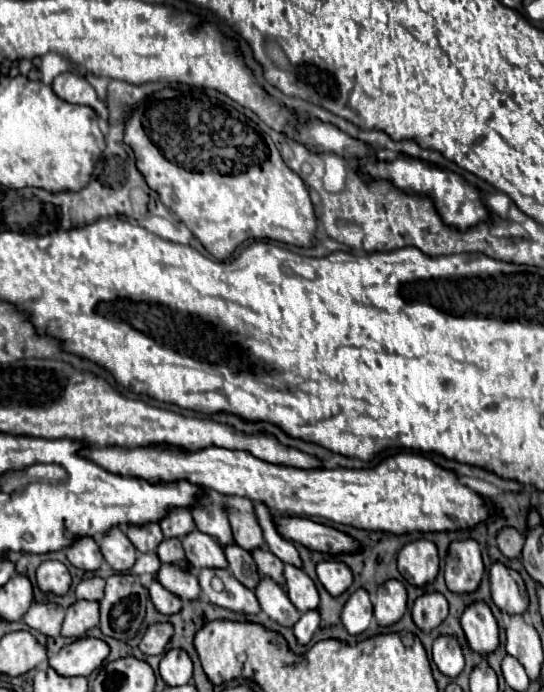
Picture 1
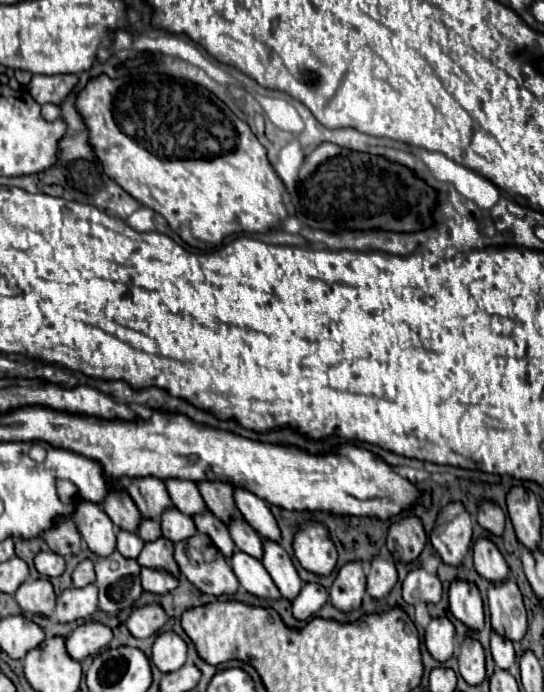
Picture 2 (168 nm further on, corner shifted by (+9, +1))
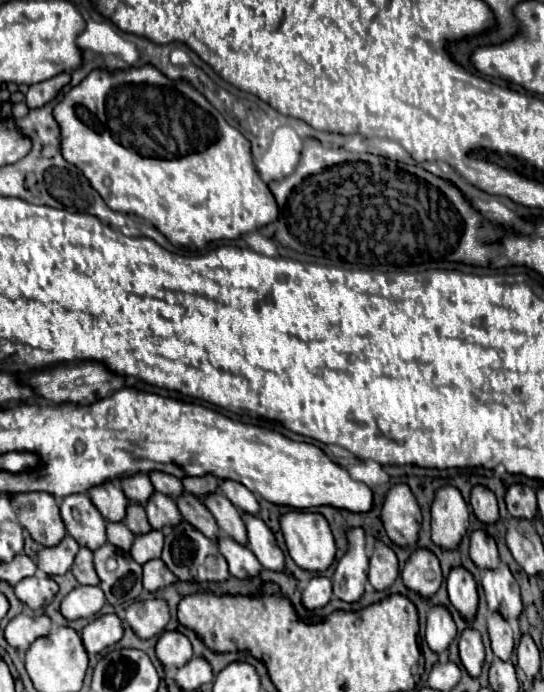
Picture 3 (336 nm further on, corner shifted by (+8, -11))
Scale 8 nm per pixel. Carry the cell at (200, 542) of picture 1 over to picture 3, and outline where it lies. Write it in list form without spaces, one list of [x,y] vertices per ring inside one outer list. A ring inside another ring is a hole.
[[[154,492],[150,500],[146,500],[144,508],[148,514],[148,522],[154,530],[162,530],[164,526],[174,526],[180,522],[180,512],[174,498],[162,496],[162,492]]]

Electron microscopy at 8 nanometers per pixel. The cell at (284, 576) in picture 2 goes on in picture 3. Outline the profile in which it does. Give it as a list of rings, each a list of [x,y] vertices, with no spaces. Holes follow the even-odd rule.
[[[242,512],[242,520],[248,532],[248,548],[258,562],[268,570],[284,570],[284,552],[278,548],[272,530],[256,514]]]

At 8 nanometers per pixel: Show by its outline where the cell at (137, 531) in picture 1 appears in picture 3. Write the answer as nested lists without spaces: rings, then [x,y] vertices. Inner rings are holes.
[[[116,482],[98,484],[98,488],[90,488],[90,500],[106,520],[110,520],[110,522],[124,520],[128,500]]]

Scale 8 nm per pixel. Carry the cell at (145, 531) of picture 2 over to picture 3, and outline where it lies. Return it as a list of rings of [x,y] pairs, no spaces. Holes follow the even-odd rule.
[[[130,502],[128,508],[126,508],[124,524],[126,524],[134,534],[144,534],[144,532],[150,532],[150,530],[152,530],[150,524],[148,524],[144,506],[142,506],[142,504],[134,504],[134,502]]]

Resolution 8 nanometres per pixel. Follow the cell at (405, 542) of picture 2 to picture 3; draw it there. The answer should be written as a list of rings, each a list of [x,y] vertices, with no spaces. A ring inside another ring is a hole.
[[[396,484],[386,492],[380,520],[390,540],[398,546],[416,544],[422,514],[412,490],[406,484]]]

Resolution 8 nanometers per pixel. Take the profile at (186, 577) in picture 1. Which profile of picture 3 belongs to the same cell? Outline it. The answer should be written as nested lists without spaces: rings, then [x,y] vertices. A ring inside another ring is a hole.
[[[150,530],[142,536],[134,536],[134,544],[130,548],[130,556],[138,562],[144,564],[152,558],[160,558],[162,554],[162,544],[164,544],[164,536],[160,530]]]

